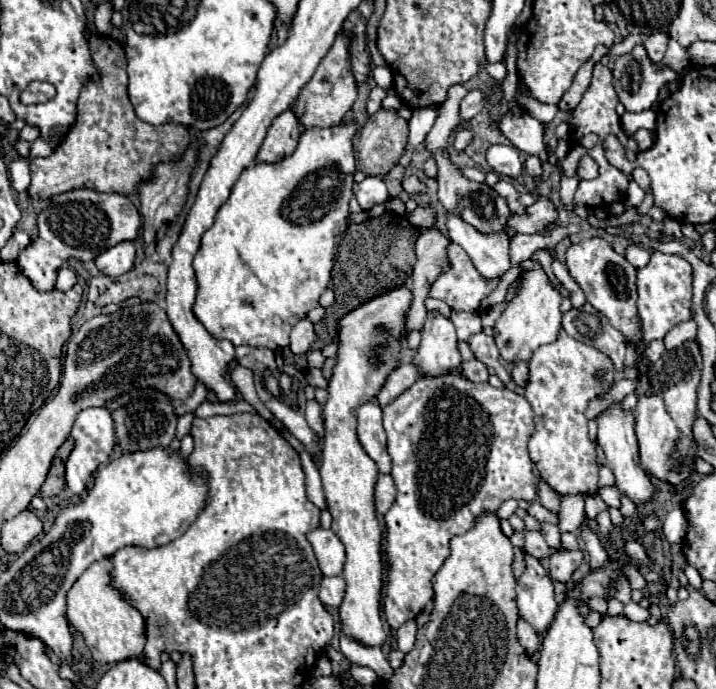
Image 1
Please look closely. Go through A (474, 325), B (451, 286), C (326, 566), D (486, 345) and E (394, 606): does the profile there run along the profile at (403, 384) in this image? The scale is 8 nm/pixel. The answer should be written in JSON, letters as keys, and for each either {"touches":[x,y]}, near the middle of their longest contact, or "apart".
{"A":"apart","B":"apart","C":"apart","D":"apart","E":{"touches":[403,392]}}

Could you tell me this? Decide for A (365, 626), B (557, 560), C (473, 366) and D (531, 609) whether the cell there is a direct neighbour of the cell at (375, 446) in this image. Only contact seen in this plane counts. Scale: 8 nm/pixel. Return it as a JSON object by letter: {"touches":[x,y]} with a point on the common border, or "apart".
{"A":{"touches":[359,440]},"B":"apart","C":"apart","D":"apart"}

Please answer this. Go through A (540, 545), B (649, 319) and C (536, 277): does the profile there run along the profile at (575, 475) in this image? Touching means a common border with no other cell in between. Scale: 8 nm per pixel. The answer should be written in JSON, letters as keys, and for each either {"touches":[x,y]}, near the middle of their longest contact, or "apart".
{"A":"apart","B":"apart","C":{"touches":[544,344]}}

